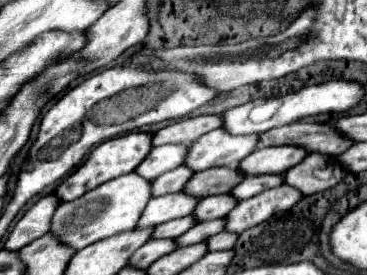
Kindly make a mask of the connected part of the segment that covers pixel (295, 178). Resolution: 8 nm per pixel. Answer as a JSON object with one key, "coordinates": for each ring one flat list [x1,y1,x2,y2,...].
{"coordinates":[[309,154,307,158,303,158,303,162,291,166,285,172,285,184,309,196,339,184,345,176,347,172,341,170,341,166,331,156]]}

